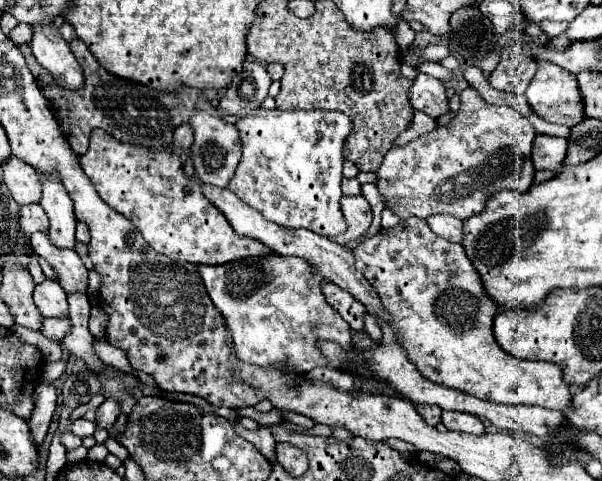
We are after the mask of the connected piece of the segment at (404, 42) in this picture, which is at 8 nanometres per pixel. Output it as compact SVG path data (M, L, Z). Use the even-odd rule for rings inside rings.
M401 19L399 29L397 29L397 33L395 33L395 41L397 41L399 49L407 49L407 47L413 43L413 37L415 37L415 31L407 25L407 21Z

